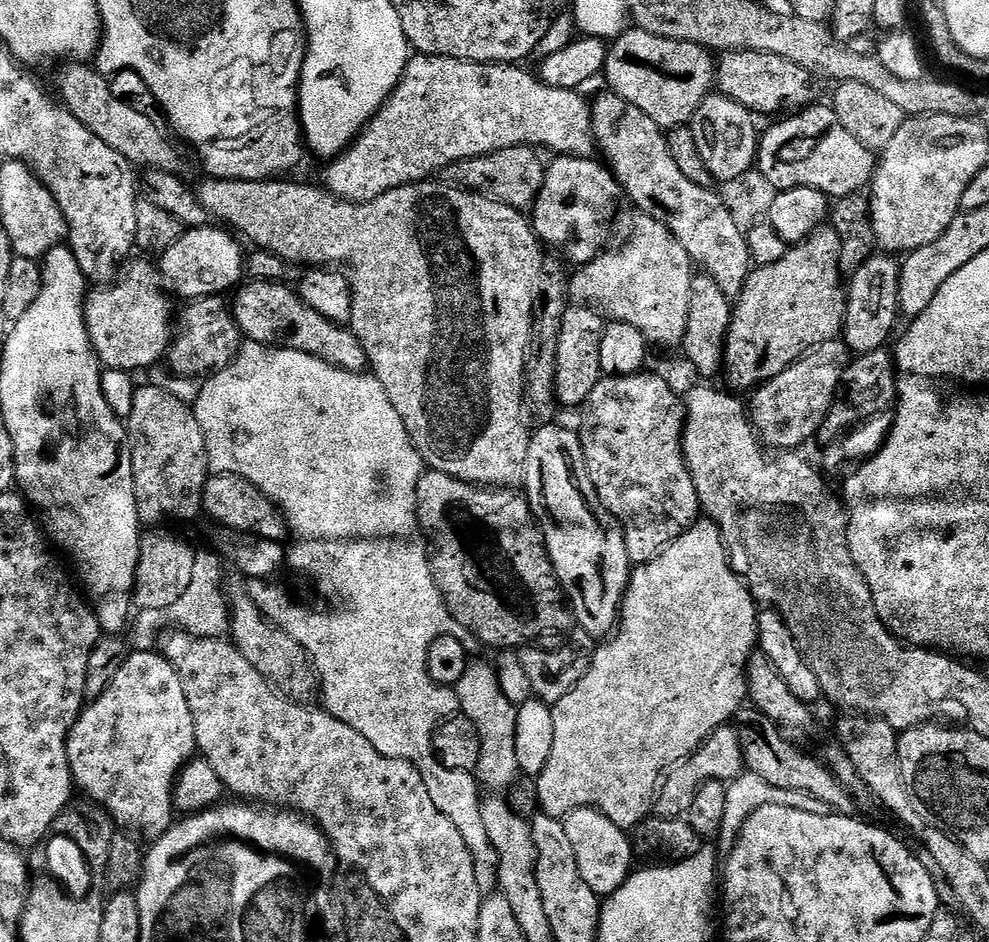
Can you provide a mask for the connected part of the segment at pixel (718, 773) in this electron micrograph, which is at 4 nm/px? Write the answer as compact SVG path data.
M732 726L714 730L708 735L703 746L685 760L681 760L675 768L663 777L654 797L654 812L657 817L683 817L694 802L694 794L706 782L722 780L731 782L737 780L745 771L744 751L740 745L740 733Z

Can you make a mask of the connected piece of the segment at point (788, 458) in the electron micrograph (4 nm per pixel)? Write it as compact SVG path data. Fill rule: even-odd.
M692 388L686 396L686 415L684 417L684 460L690 470L690 478L694 478L694 490L698 490L700 507L703 515L712 520L717 526L724 539L724 547L728 550L728 560L732 564L733 570L740 575L741 580L748 585L752 591L752 598L757 605L767 606L771 611L777 612L786 622L790 634L794 634L794 642L798 650L806 658L810 670L814 670L814 675L820 679L820 691L823 699L829 700L832 704L844 708L840 710L851 710L856 714L866 716L878 716L885 720L888 725L896 729L897 733L905 732L907 728L917 728L919 724L927 724L928 712L932 712L932 704L936 700L944 700L944 696L955 696L956 701L964 704L964 696L972 692L972 684L968 680L956 680L952 676L952 668L956 668L960 660L945 654L940 650L929 650L927 648L917 648L909 646L903 642L891 642L884 644L884 636L889 635L886 625L878 618L878 610L874 606L874 598L870 594L870 586L866 578L858 570L854 558L850 554L848 545L848 517L841 497L827 484L825 473L819 467L816 468L808 460L803 460L796 450L769 450L756 435L755 428L749 413L746 411L746 404L739 400L739 395L731 391L723 390L719 392L716 388Z

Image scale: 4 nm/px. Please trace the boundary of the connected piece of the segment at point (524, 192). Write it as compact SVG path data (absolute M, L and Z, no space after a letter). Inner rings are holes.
M519 144L485 156L460 160L457 164L443 169L442 176L445 181L467 188L470 192L479 192L480 195L488 196L492 200L500 200L511 208L528 210L535 205L538 194L542 190L545 171L546 167L538 162L534 147Z

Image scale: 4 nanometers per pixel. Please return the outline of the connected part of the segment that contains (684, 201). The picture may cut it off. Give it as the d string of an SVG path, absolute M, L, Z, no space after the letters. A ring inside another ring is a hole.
M605 90L596 101L591 101L590 107L596 143L599 151L604 151L603 159L616 175L623 195L629 196L643 215L669 228L674 238L686 246L686 254L690 254L693 265L712 276L722 294L729 298L740 296L754 265L745 229L734 222L719 191L690 182L690 178L678 170L677 163L670 156L665 129L660 128L650 114L642 114L638 106L626 102L611 90Z

